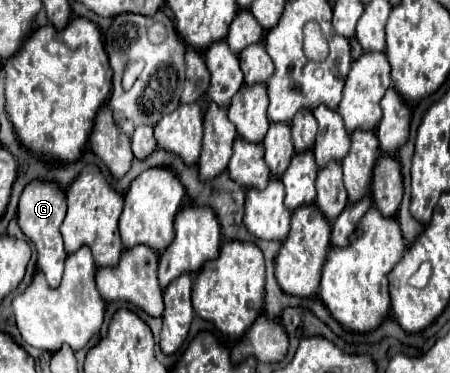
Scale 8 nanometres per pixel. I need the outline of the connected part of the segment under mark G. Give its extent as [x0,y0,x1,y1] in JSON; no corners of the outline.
[18,180,66,286]

